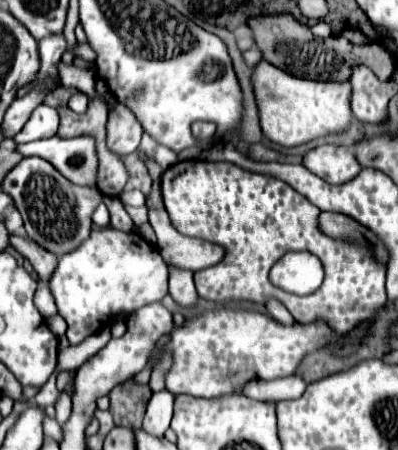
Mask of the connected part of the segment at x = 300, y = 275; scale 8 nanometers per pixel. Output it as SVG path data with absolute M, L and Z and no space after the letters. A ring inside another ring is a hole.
M309 251L287 253L271 268L269 278L273 284L280 284L284 290L295 287L292 290L297 295L311 295L321 287L325 271L323 263Z

